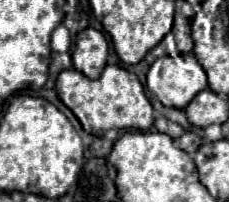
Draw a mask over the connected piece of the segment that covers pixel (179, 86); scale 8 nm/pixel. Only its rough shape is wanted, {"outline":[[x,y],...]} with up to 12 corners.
{"outline":[[195,56],[157,58],[147,88],[163,106],[185,108],[207,88]]}

